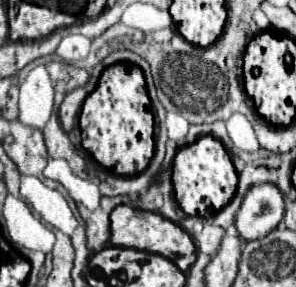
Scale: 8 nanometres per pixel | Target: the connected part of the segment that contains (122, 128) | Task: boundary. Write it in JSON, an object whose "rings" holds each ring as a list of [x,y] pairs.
{"rings":[[[119,62],[109,66],[97,88],[85,98],[79,128],[83,136],[83,148],[109,172],[117,176],[141,174],[153,158],[153,114],[151,100],[145,88],[145,78],[139,66],[131,62]]]}

